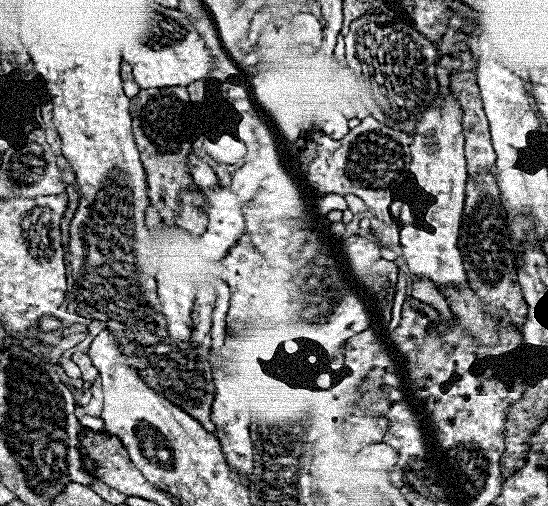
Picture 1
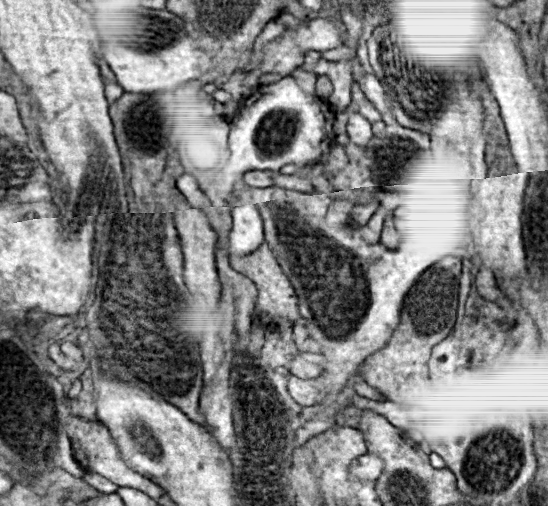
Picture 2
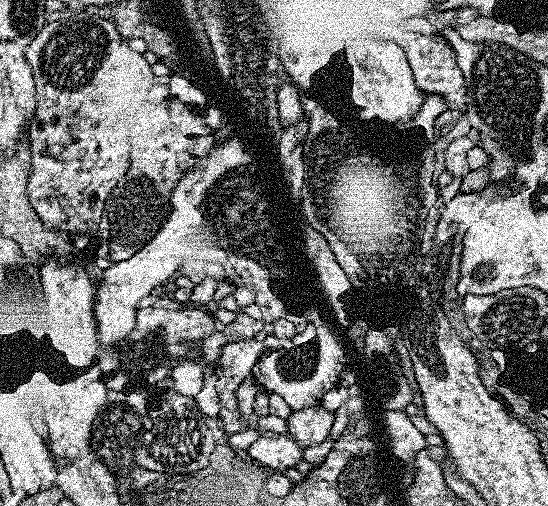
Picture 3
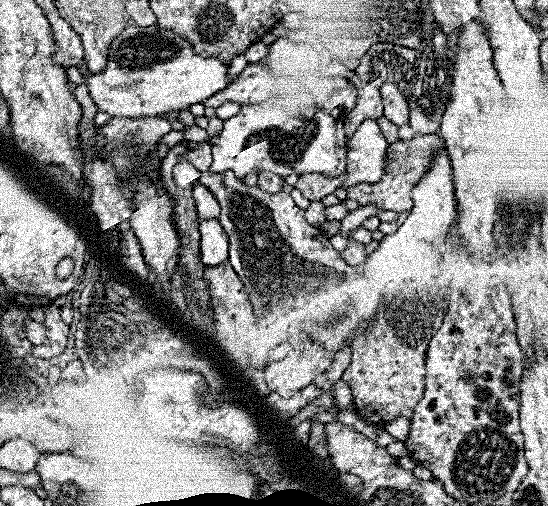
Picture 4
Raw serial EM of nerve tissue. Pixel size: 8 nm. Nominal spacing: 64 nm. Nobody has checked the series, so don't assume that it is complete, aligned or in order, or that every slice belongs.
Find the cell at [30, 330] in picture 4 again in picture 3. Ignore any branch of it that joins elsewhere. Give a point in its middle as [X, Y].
[477, 158]

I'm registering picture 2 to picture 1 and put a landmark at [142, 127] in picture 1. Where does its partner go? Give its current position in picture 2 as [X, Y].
[125, 130]

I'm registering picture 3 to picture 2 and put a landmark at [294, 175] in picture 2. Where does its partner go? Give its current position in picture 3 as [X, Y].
[255, 331]

